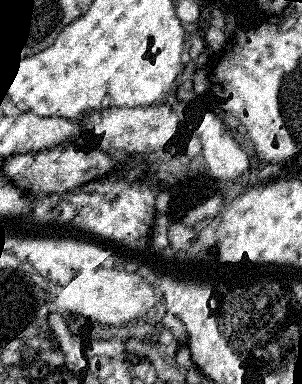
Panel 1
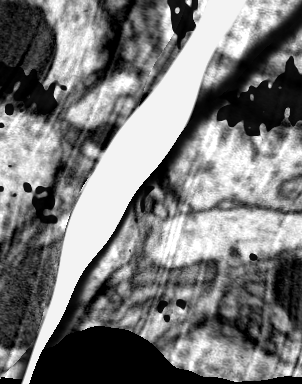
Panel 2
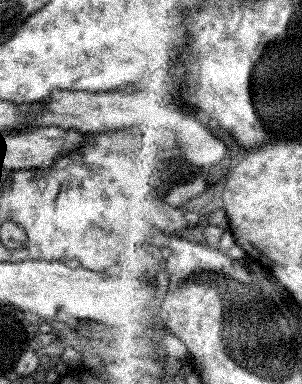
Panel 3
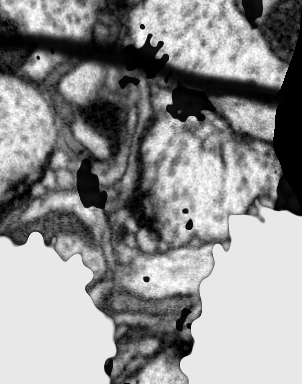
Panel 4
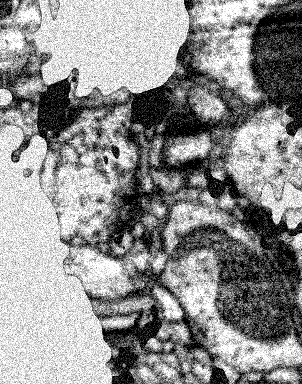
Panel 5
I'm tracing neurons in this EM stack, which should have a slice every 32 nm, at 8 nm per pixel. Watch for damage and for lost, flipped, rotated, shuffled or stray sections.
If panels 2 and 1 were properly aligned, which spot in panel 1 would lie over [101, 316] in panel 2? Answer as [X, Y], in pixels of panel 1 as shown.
[176, 376]

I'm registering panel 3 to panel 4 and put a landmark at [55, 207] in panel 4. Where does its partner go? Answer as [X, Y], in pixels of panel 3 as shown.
[217, 265]

